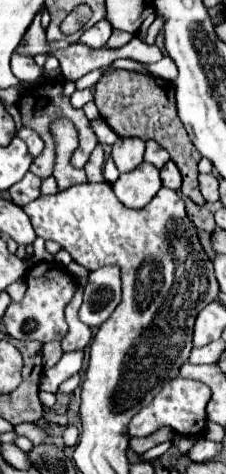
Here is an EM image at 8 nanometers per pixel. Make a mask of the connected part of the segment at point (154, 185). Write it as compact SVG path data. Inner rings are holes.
M141 163L133 171L119 175L119 179L113 183L117 199L131 209L145 207L159 189L161 189L159 169L153 167L151 163Z

